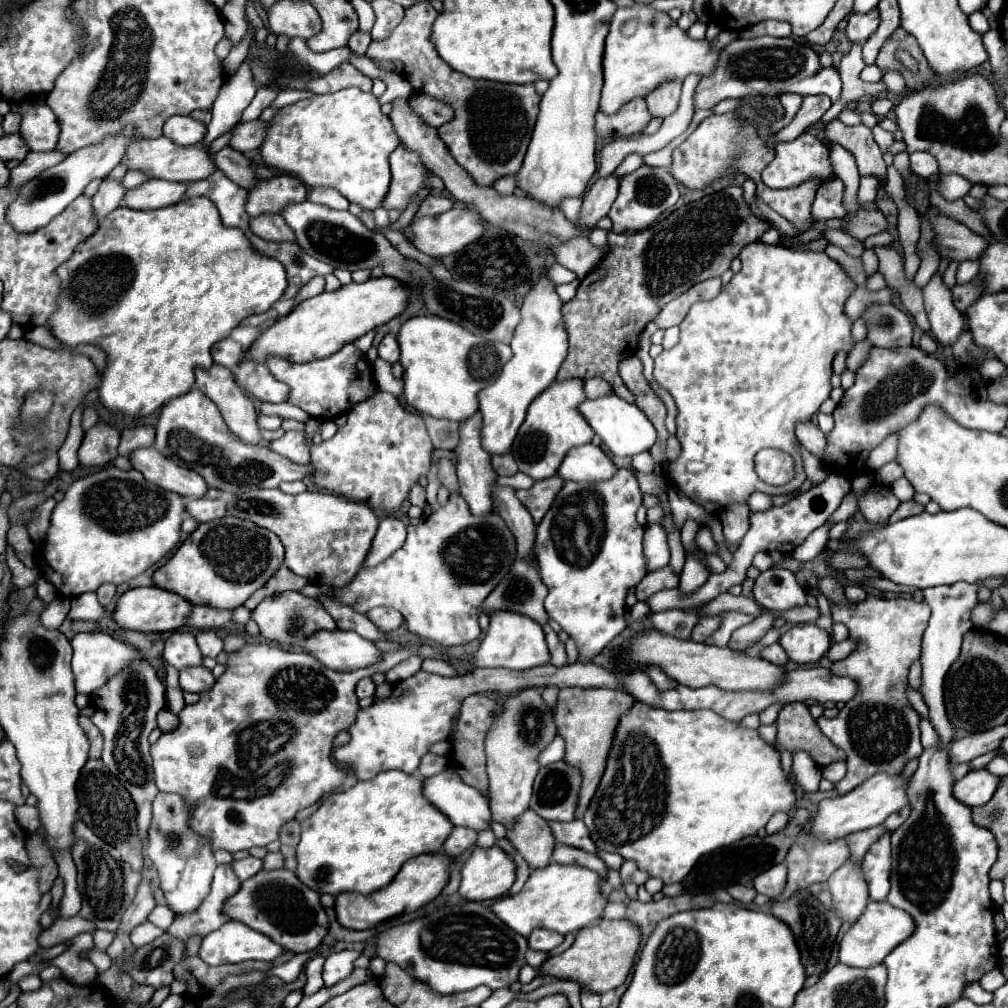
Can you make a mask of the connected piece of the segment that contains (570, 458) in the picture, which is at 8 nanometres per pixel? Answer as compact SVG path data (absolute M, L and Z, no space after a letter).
M583 444L567 452L567 456L563 458L557 470L557 476L561 476L563 480L591 482L591 480L611 478L615 472L617 468L599 446Z

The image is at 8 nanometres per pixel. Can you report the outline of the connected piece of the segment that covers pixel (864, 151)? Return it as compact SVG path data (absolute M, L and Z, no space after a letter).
M833 120L825 126L825 140L841 144L853 152L860 176L885 176L881 150L877 142L871 140L871 130L867 126L845 126L843 122Z

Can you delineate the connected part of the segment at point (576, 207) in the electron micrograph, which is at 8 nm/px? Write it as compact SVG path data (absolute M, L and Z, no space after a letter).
M569 198L561 204L561 210L565 212L565 216L571 220L571 222L577 222L579 218L579 212L581 212L581 200L577 198Z

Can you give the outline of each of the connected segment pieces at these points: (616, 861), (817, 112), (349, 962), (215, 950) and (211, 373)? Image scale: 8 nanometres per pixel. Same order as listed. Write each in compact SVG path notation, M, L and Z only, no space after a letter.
M599 850L597 856L607 864L609 870L619 870L621 864L623 864L623 858L621 858L619 854L609 854L609 852L601 852L601 850Z
M805 96L797 116L791 120L789 126L775 134L775 142L789 142L797 138L807 126L815 124L827 110L831 108L831 100L827 96Z
M343 950L343 952L335 952L325 960L325 968L323 968L323 980L327 986L337 984L339 980L347 978L353 970L353 962L359 956L359 952L353 950Z
M225 922L219 930L203 938L199 958L209 966L221 966L245 960L271 962L281 952L283 948L265 934L259 934L241 922Z
M213 364L209 370L195 372L195 386L215 402L225 424L233 434L243 438L249 444L259 444L261 430L257 426L257 412L251 398L235 384L235 378L229 368Z

